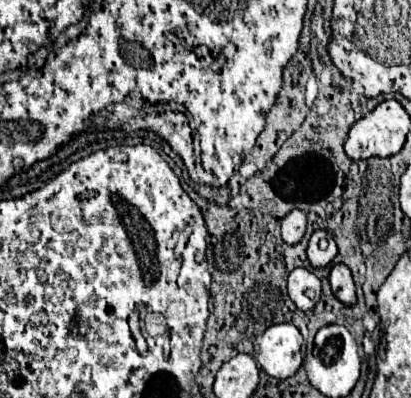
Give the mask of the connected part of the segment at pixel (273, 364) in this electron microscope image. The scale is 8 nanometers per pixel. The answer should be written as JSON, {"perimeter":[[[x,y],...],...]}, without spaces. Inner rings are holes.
{"perimeter":[[[291,323],[271,325],[257,341],[257,363],[261,369],[275,377],[287,379],[295,375],[305,357],[306,343],[299,329]]]}

